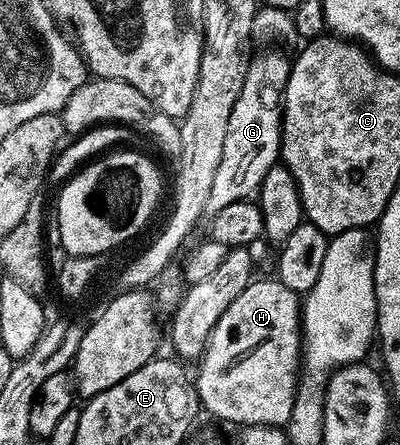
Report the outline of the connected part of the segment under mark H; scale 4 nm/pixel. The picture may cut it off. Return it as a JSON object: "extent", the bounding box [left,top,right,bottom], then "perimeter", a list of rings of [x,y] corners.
{"extent":[195,277,303,427],"perimeter":[[[272,277],[250,282],[231,308],[219,316],[219,324],[207,340],[207,348],[195,370],[197,394],[201,397],[204,413],[214,414],[225,422],[238,422],[238,427],[279,426],[289,421],[297,397],[299,371],[303,365],[303,335],[301,333],[301,307],[299,296],[291,288]]]}

